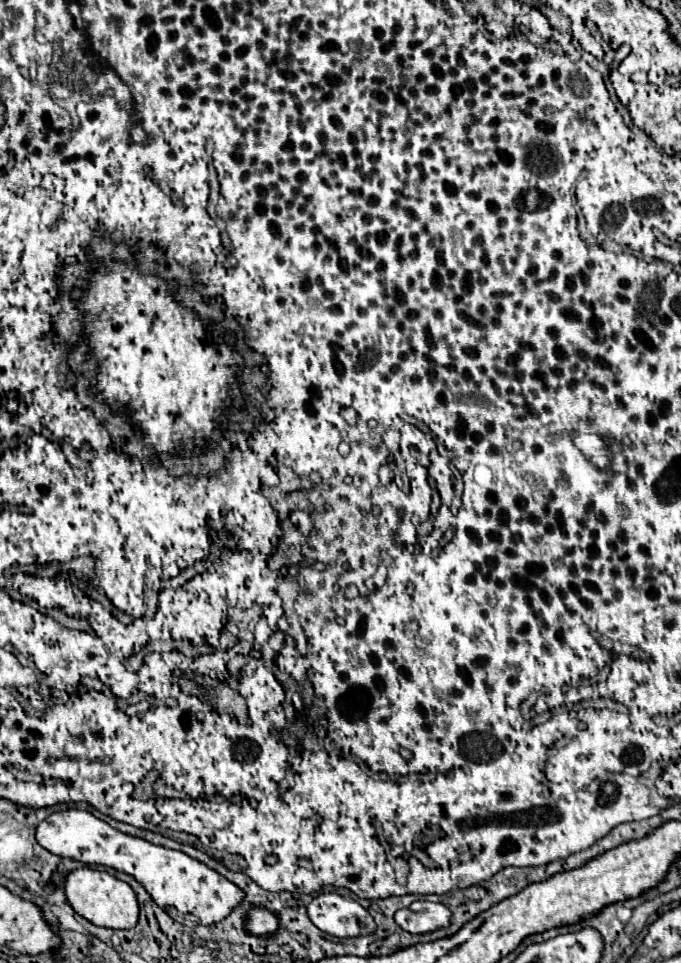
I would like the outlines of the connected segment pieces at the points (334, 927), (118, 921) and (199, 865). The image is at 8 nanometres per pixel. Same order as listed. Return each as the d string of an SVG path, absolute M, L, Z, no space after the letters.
M340 894L316 896L308 906L308 916L316 928L338 938L364 936L376 930L372 916L358 902Z
M78 868L72 870L70 876L66 878L66 898L72 904L72 908L86 920L90 920L96 926L104 926L104 928L134 928L140 916L140 906L138 906L138 898L136 892L132 890L130 884L114 878L108 872L100 872L94 868Z
M84 810L50 814L36 828L36 840L56 856L72 858L84 864L102 864L132 874L138 882L142 882L160 908L164 908L176 922L186 926L208 926L220 922L244 900L244 892L238 884L208 868L204 862L198 862L184 852L122 834Z

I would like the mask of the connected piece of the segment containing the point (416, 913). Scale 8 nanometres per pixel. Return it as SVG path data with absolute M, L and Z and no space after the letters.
M420 900L396 912L396 924L412 934L424 934L448 926L450 910L444 904L434 904L428 900Z

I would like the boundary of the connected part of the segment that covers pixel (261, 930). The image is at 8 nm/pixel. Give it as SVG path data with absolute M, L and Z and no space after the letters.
M252 908L252 910L248 912L246 930L248 930L248 932L252 932L254 936L272 934L272 932L276 932L276 930L278 930L278 926L280 926L278 918L276 918L272 912L264 910L264 908Z

